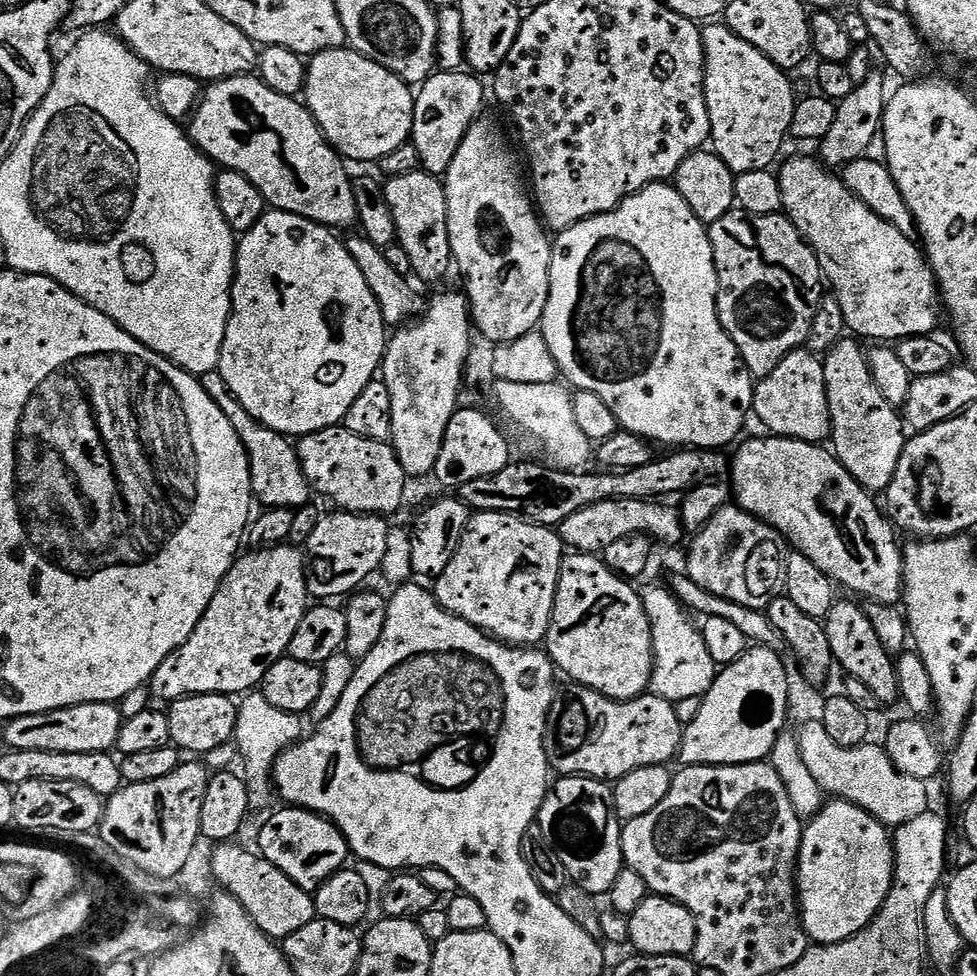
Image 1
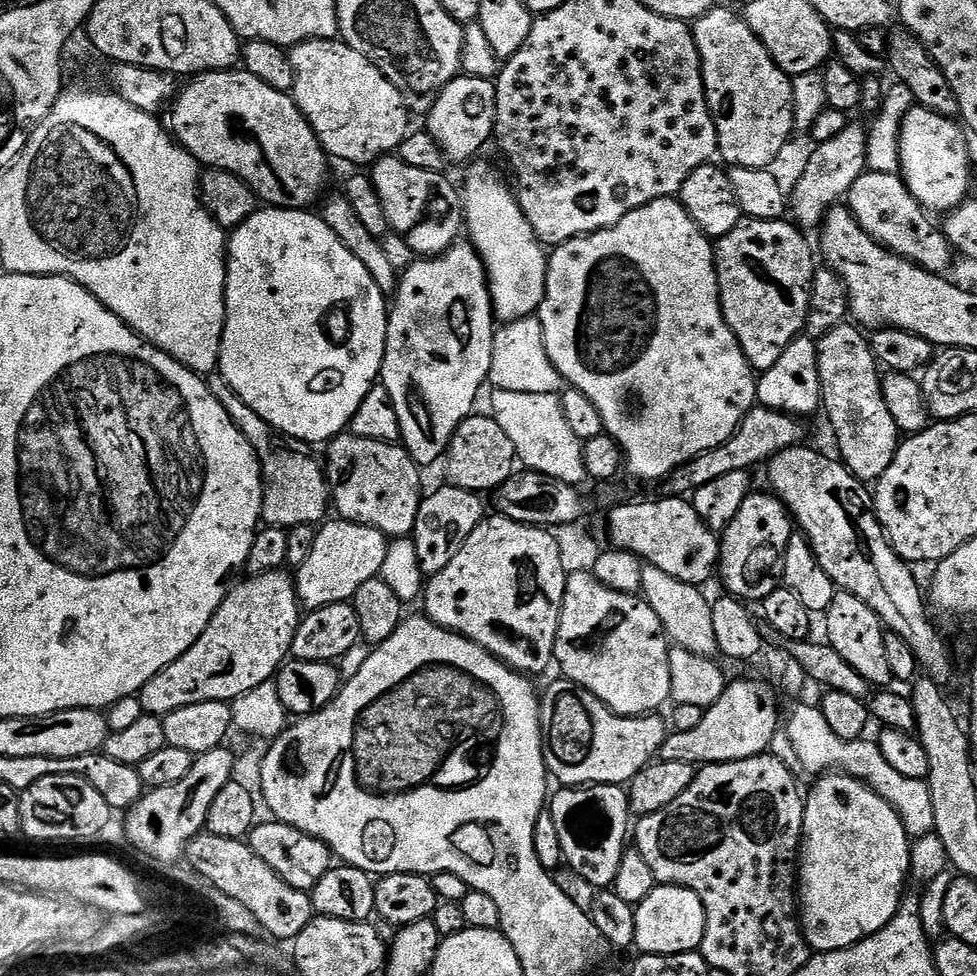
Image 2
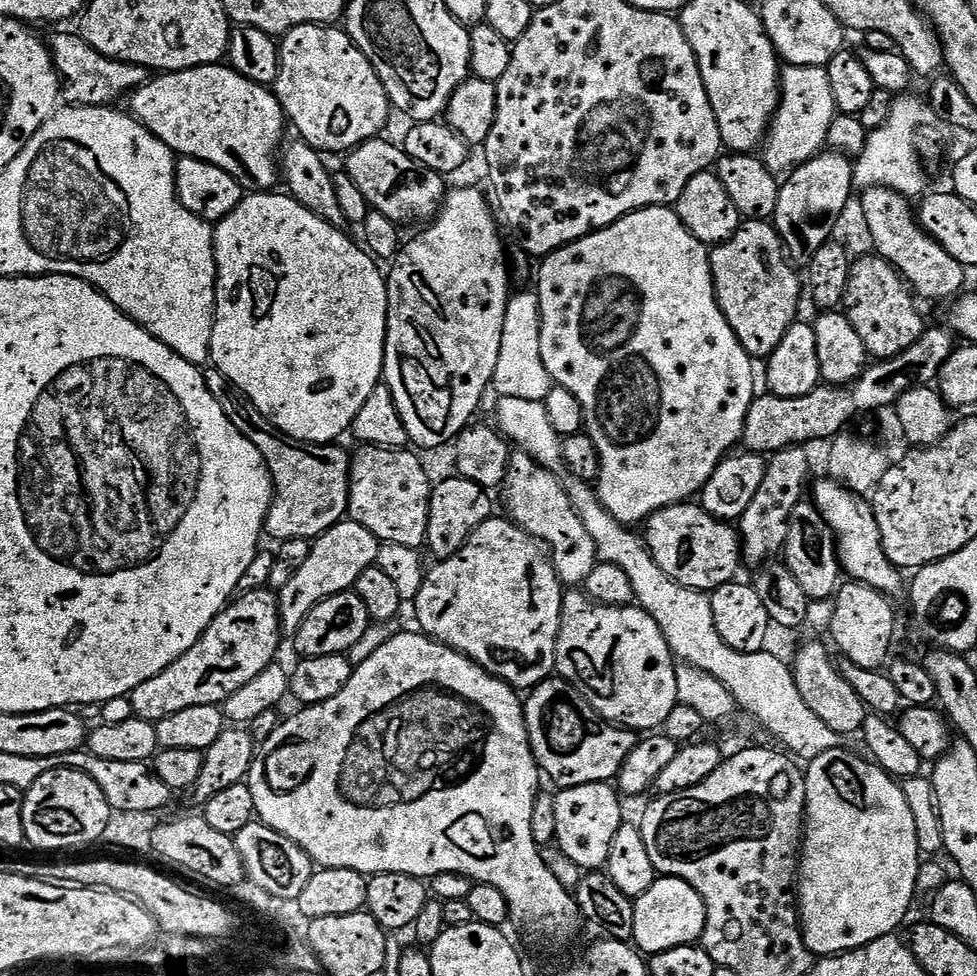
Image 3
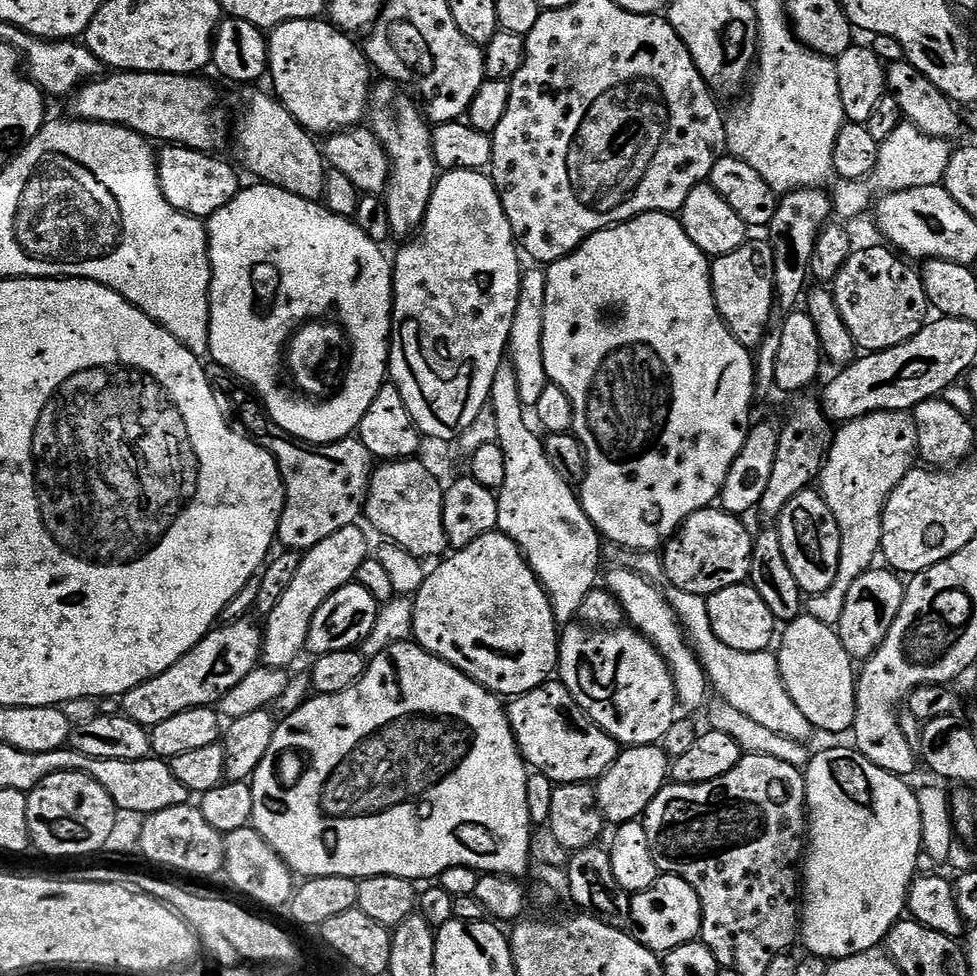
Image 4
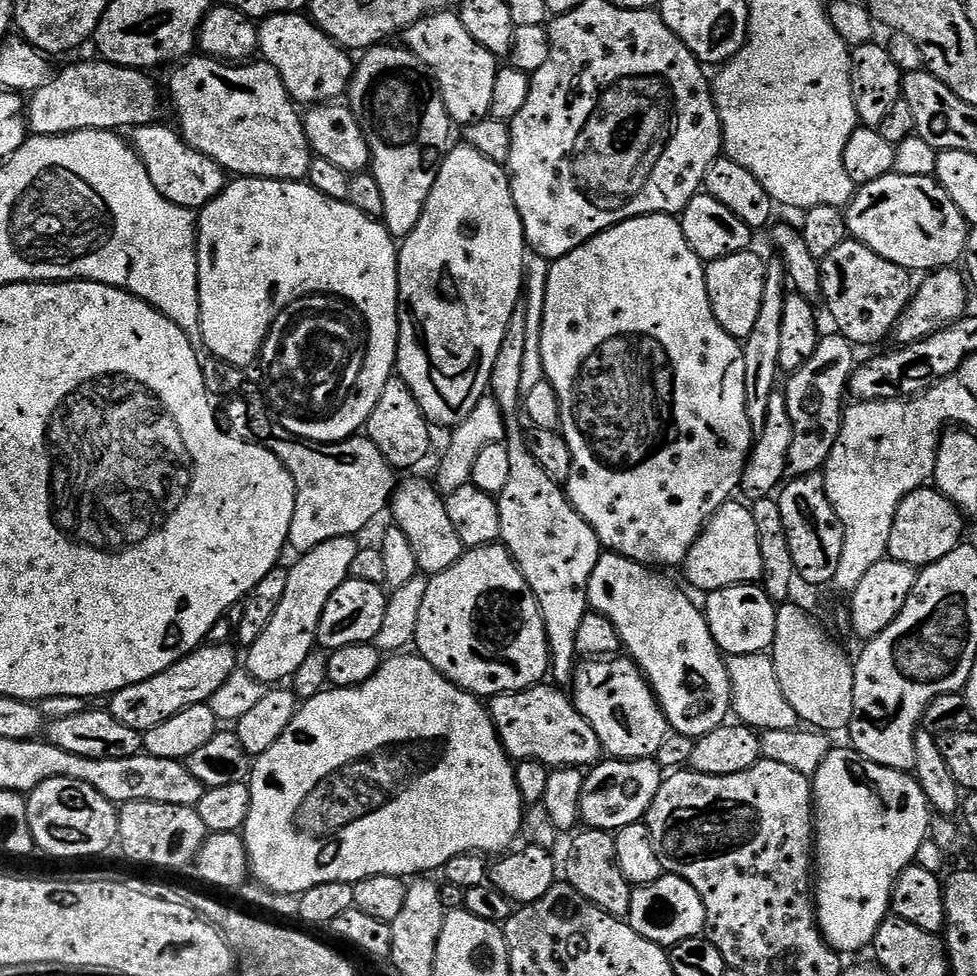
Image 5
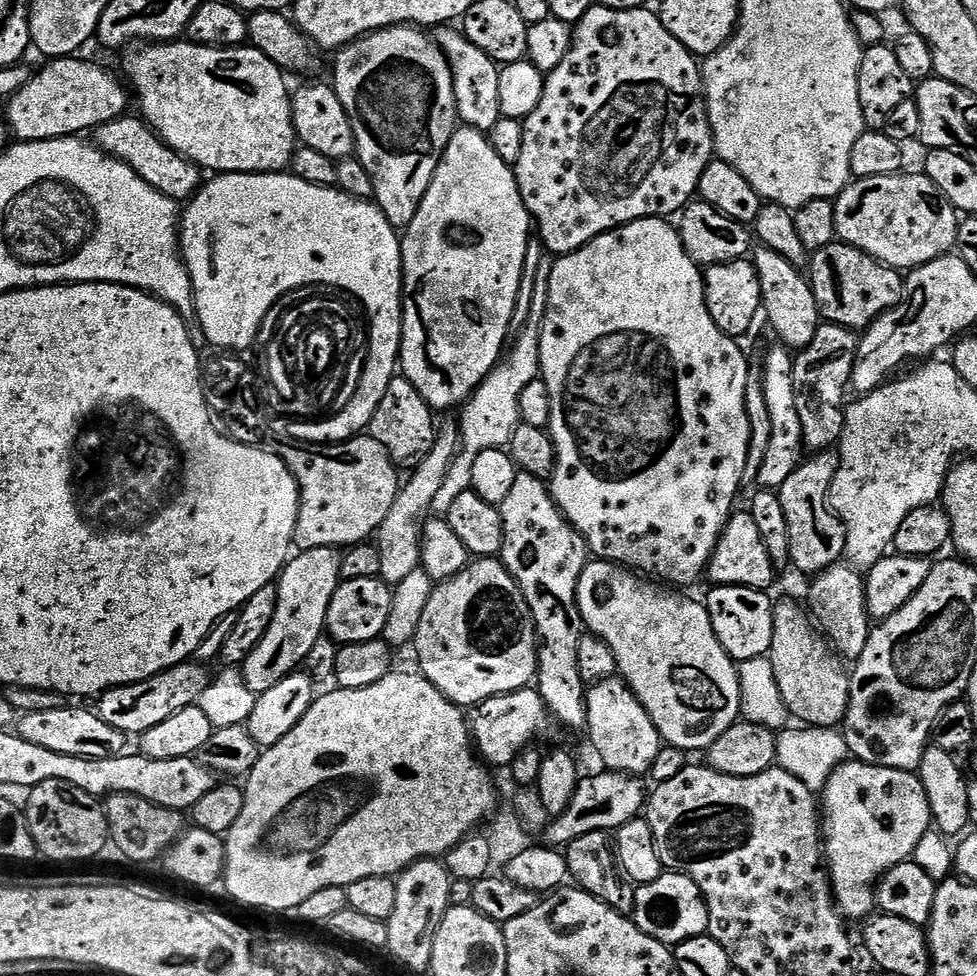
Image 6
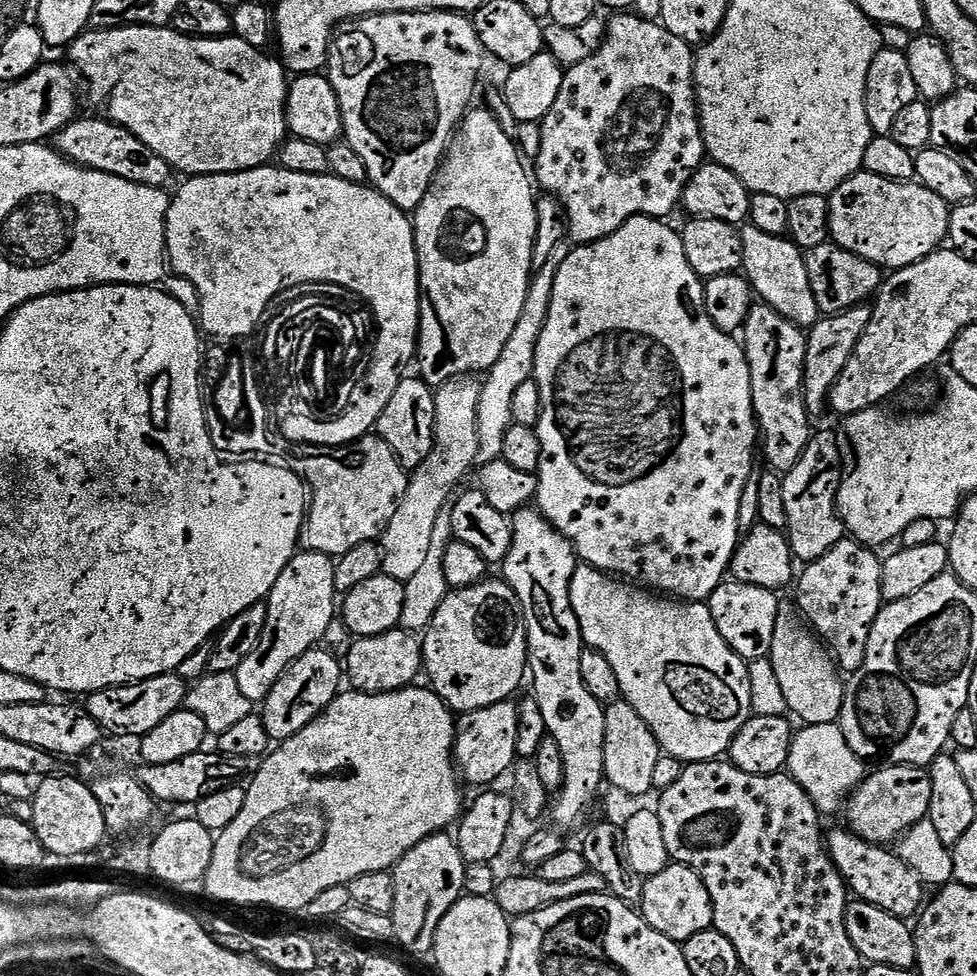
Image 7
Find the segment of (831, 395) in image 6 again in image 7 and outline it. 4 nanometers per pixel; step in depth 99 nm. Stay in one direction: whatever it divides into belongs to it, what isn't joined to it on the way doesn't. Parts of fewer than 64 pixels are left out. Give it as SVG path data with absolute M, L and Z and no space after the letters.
M867 303L860 304L845 312L837 312L835 316L824 316L807 333L806 362L804 363L804 401L809 417L817 418L828 408L828 396L832 387L838 382L850 354L858 346L862 334L866 334L866 326L870 326L871 307Z

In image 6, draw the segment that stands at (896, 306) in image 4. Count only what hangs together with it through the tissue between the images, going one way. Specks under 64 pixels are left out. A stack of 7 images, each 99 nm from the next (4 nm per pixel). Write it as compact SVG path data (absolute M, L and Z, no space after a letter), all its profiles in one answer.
M833 242L811 253L810 283L818 310L827 323L866 330L883 312L888 312L900 301L904 276L889 264L883 264L852 244Z

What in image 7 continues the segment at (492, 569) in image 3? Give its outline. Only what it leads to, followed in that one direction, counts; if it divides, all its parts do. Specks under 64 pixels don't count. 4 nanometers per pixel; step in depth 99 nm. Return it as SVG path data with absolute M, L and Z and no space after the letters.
M485 578L474 586L466 586L465 588L454 588L449 591L448 596L438 606L437 613L434 614L433 620L428 627L422 632L422 672L426 677L427 683L432 691L436 692L442 698L442 702L452 709L453 713L463 714L465 712L473 712L474 710L482 710L486 706L494 706L503 700L512 700L515 692L519 690L520 683L525 683L526 673L528 672L528 631L526 630L526 622L524 621L524 611L518 602L518 598L514 594L514 590L503 578Z

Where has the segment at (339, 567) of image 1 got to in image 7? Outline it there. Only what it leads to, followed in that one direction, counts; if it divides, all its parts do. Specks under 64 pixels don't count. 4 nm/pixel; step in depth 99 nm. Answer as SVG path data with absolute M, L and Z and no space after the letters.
M307 550L297 551L296 555L282 570L274 590L268 595L268 617L262 642L242 666L238 666L236 677L238 686L246 698L253 702L262 702L270 694L274 682L302 654L317 647L328 632L328 627L338 616L338 593L334 586L336 560L326 554Z

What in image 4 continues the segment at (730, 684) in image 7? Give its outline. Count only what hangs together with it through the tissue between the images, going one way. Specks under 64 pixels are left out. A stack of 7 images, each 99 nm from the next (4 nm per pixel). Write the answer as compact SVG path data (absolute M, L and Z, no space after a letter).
M619 566L613 567L613 569L606 581L606 587L618 598L627 623L637 632L641 632L656 647L658 654L668 664L668 669L672 672L672 682L676 687L677 701L683 707L685 704L688 708L701 707L700 709L703 709L710 696L708 676L704 673L700 661L697 660L696 653L692 651L676 617L672 614L671 608L668 607L661 589L653 581L640 576L634 570Z

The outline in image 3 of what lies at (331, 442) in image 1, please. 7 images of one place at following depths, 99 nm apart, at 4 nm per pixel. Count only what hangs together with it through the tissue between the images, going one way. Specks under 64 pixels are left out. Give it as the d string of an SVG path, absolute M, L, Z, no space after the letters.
M371 446L357 449L356 456L354 452L351 457L347 519L366 526L383 543L423 549L428 539L428 511L434 487L423 462L412 450Z

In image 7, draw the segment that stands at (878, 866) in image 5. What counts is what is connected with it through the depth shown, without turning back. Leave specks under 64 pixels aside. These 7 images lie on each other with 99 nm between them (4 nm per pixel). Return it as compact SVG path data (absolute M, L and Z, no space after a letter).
M909 764L884 766L881 772L865 775L846 804L847 827L871 844L891 845L928 814L932 801L928 768L911 768Z

